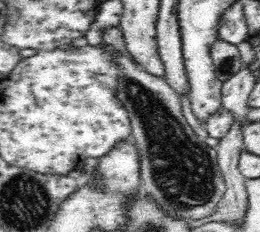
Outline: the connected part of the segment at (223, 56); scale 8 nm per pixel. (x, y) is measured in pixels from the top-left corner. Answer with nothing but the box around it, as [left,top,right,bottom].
[210,38,243,83]

